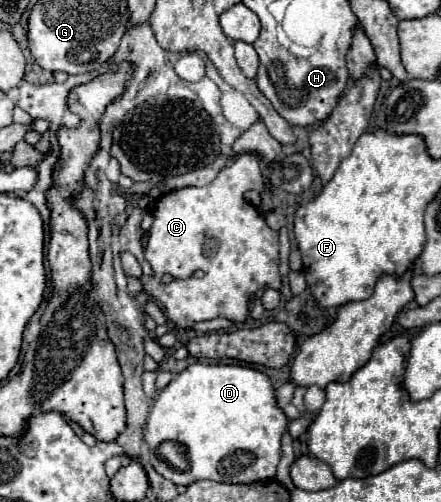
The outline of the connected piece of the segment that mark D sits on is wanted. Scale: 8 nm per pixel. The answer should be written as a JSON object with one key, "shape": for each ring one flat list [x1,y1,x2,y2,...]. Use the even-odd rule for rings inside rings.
{"shape":[[194,363,178,373,156,397,146,423,146,441,150,445,150,463,154,469,176,485,190,485,198,479,222,483,256,483,274,479,282,455,280,439,286,427,288,417,276,403,274,387,268,375,246,365]]}

